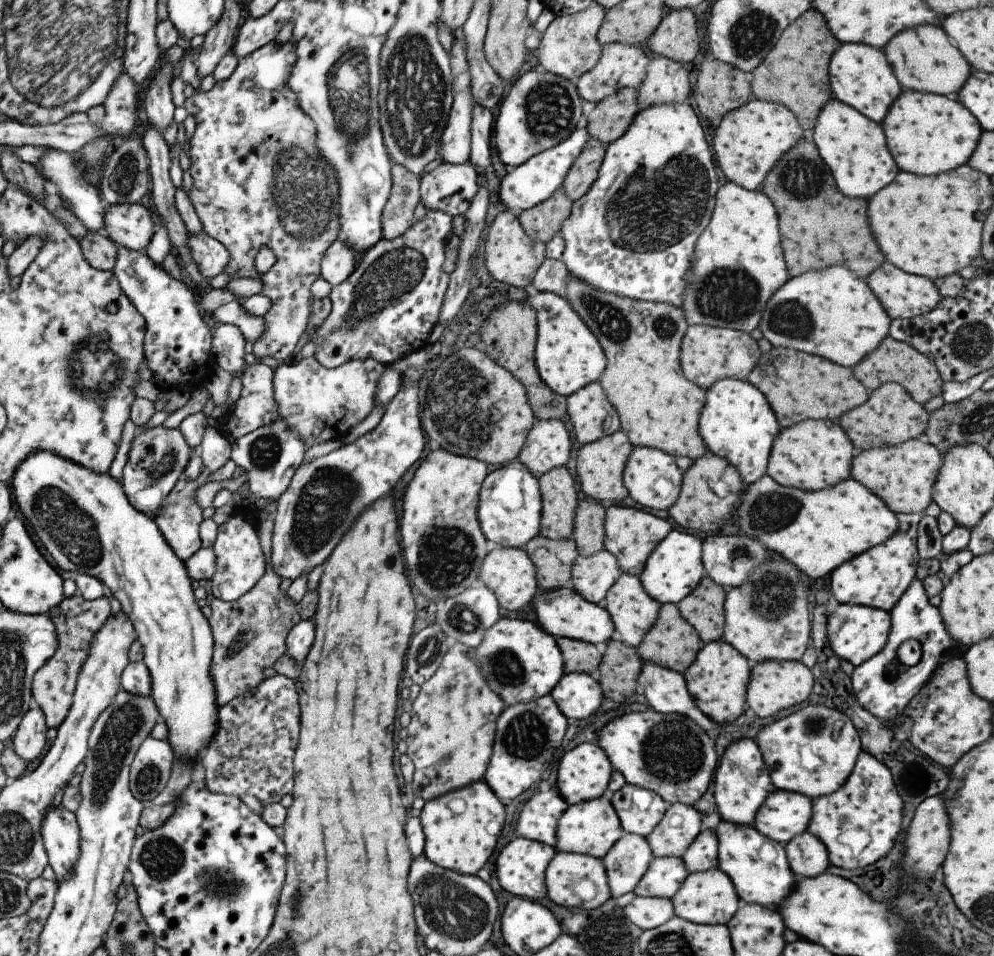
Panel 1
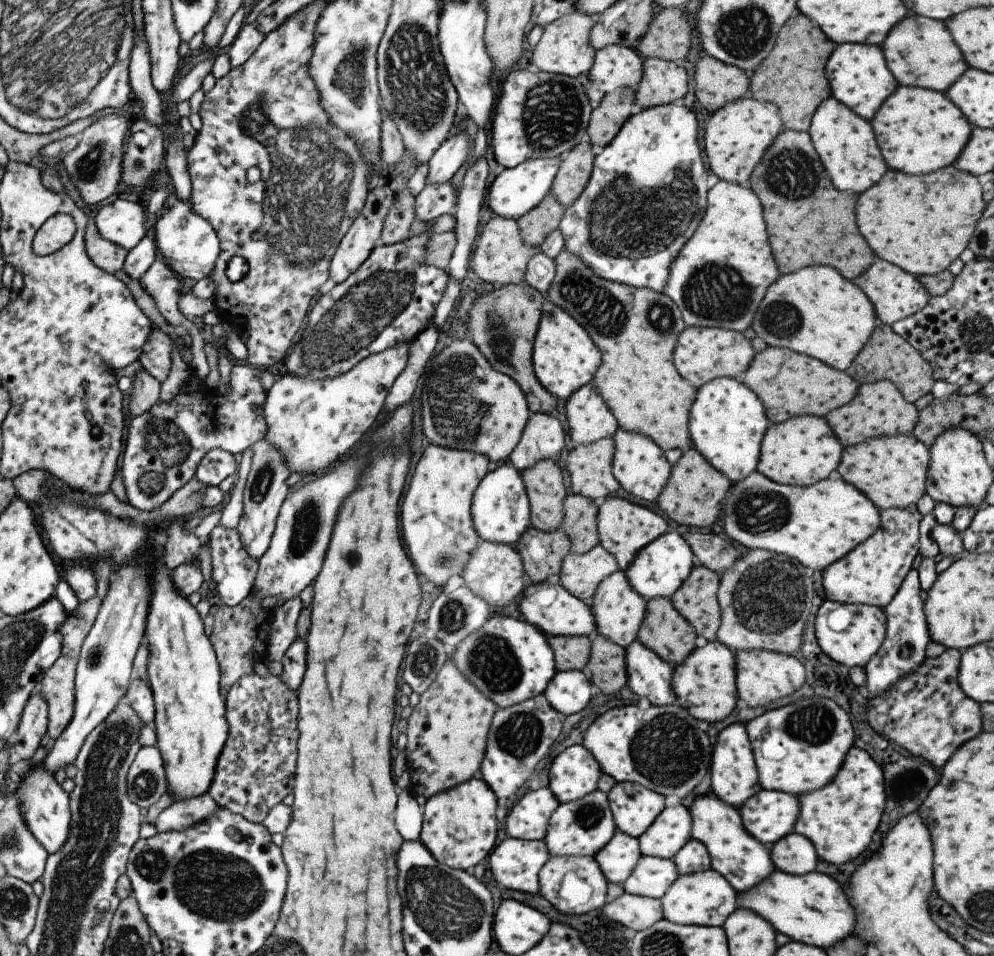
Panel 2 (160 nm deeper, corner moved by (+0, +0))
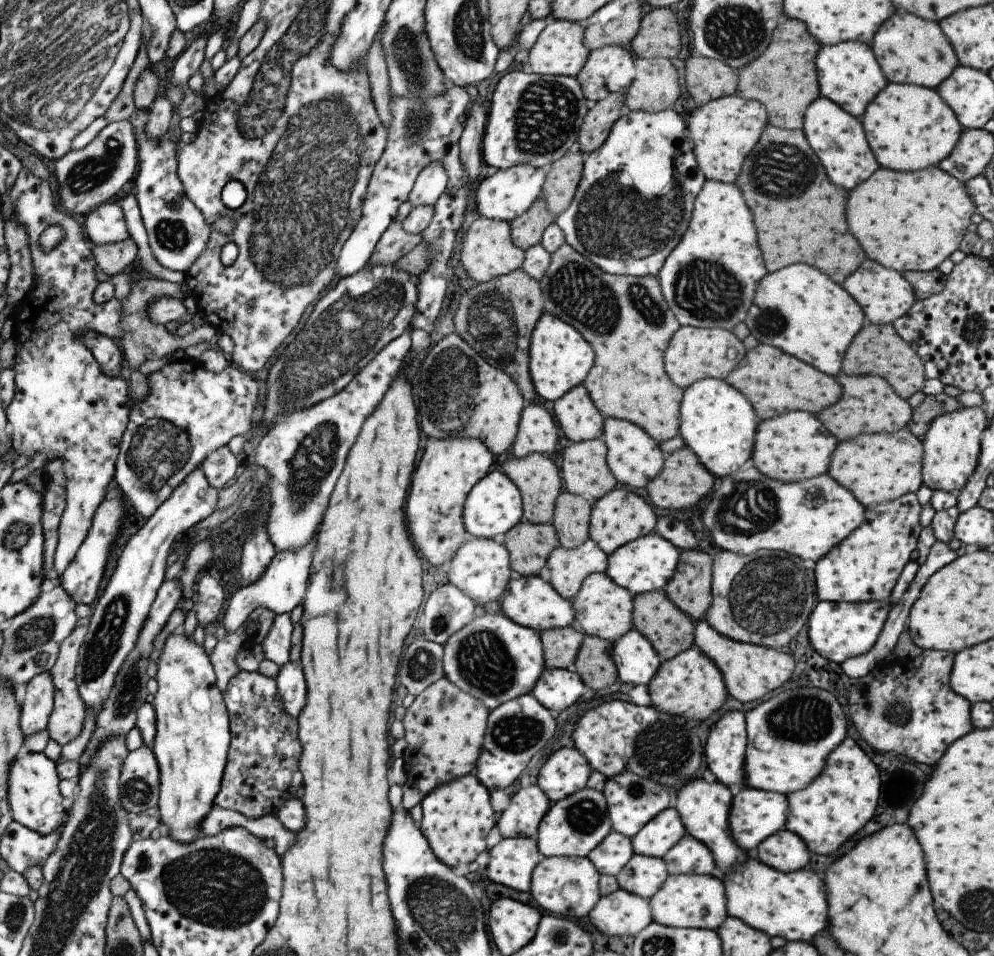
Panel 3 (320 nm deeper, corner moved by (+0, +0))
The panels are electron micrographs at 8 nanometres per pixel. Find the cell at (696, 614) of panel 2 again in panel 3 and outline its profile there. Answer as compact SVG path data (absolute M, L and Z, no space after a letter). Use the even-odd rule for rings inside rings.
M680 549L678 561L676 562L676 570L668 578L663 588L666 597L689 618L693 623L699 619L704 619L705 611L710 605L712 596L710 589L711 582L711 565L712 557L701 549Z

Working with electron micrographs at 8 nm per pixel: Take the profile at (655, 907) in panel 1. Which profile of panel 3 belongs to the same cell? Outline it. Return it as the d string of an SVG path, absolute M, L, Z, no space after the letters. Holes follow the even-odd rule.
M617 889L600 896L588 912L588 921L609 936L635 936L652 922L648 899Z

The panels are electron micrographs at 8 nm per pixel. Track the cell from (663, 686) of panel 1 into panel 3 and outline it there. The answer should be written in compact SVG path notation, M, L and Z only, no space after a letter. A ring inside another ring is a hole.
M631 628L611 644L616 677L625 684L647 686L661 661L651 643L637 629Z

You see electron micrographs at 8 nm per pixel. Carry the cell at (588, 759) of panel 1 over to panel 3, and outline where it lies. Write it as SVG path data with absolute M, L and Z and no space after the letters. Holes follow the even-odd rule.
M562 747L543 762L536 785L552 804L585 787L589 773L590 766L575 747Z

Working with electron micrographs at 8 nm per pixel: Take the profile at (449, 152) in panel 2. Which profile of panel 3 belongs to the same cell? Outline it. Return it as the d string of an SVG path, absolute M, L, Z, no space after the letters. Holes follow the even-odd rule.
M431 163L421 171L410 190L407 201L412 208L421 206L433 206L439 195L446 187L447 175L445 169L439 163Z

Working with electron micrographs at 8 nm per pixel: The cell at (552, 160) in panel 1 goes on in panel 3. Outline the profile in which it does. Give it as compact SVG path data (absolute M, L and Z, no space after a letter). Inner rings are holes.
M523 163L506 169L496 169L493 174L483 178L475 188L475 204L481 217L510 223L514 218L523 214L533 201L541 196L542 184L546 168L531 166Z

